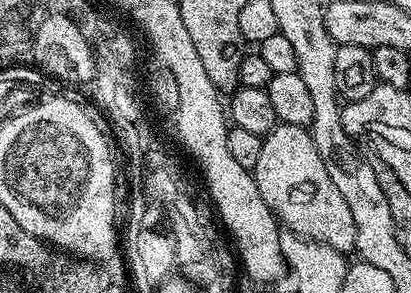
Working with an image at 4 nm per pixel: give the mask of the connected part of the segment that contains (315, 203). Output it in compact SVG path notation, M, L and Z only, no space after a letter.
M276 123L275 129L263 137L261 155L253 175L257 182L257 190L261 190L261 198L265 198L265 202L275 214L275 219L286 231L295 232L306 240L328 244L333 246L333 250L344 254L355 252L353 213L349 211L345 198L341 198L337 186L333 186L329 170L325 170L325 162L321 162L321 154L317 154L317 146L313 146L313 138L306 127Z

